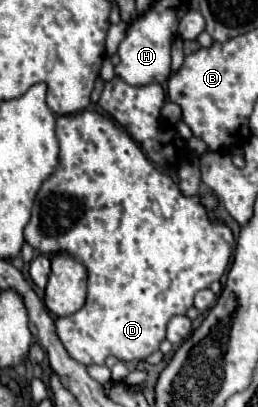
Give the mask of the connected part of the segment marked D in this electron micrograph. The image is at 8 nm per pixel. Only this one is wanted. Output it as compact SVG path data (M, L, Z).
M83 110L79 114L69 114L69 116L59 116L57 118L57 140L59 140L59 164L57 170L41 184L37 196L35 196L35 204L31 210L31 220L25 226L25 240L39 252L43 254L55 254L55 252L65 252L73 258L77 258L89 272L89 280L87 280L87 302L85 306L65 318L57 318L55 326L57 326L57 334L59 340L63 342L65 350L69 352L69 356L85 366L89 364L103 364L107 356L115 356L123 362L135 360L141 362L147 356L151 356L155 350L159 350L161 342L165 340L165 328L167 322L171 320L171 316L175 314L185 314L191 306L193 306L193 296L195 292L209 288L211 282L221 280L221 276L225 274L227 266L229 266L229 258L231 258L231 250L235 244L233 232L231 228L223 222L223 220L209 220L205 206L201 204L201 196L185 196L177 182L159 172L143 154L143 150L129 138L129 134L119 128L117 124L113 124L113 120L109 120L107 116L99 114L99 112L91 112L91 110Z

